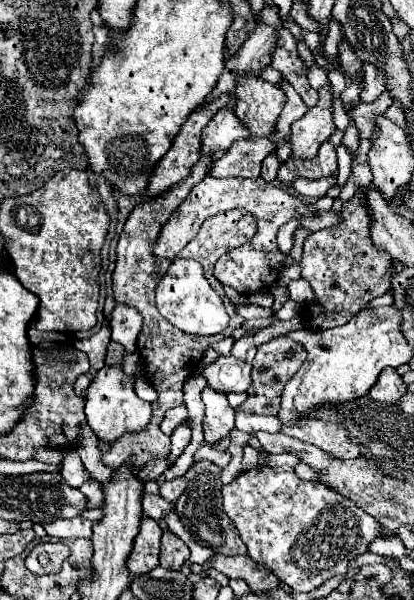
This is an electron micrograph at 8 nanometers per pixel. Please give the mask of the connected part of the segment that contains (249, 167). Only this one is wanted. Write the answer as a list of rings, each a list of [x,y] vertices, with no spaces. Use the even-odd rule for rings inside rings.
[[[266,137],[266,141],[246,141],[246,139],[238,141],[238,145],[234,145],[234,149],[230,149],[230,153],[226,153],[226,157],[222,157],[218,165],[214,165],[210,175],[212,177],[250,177],[250,179],[260,177],[262,161],[274,149],[274,145],[268,139],[270,137]]]

